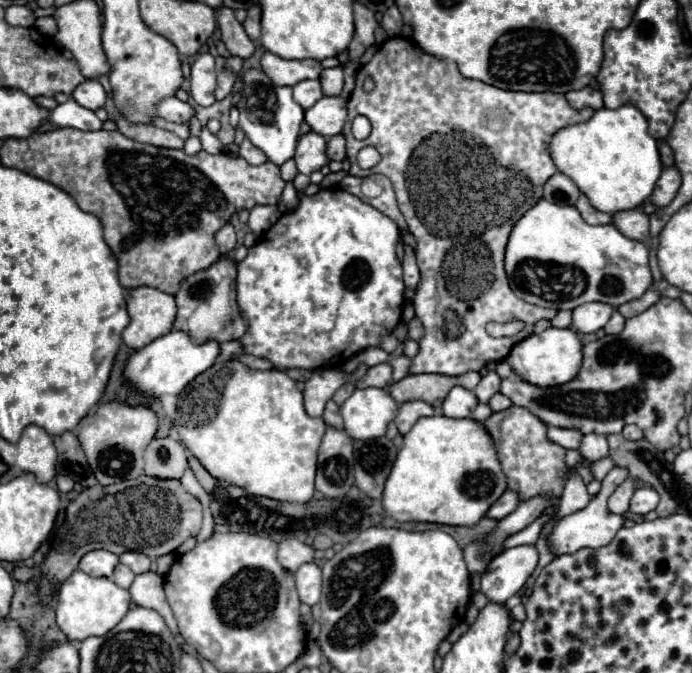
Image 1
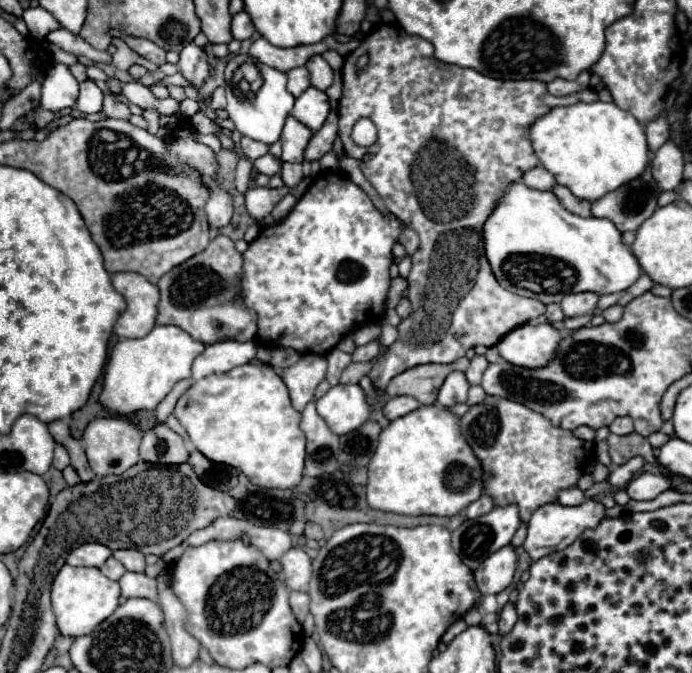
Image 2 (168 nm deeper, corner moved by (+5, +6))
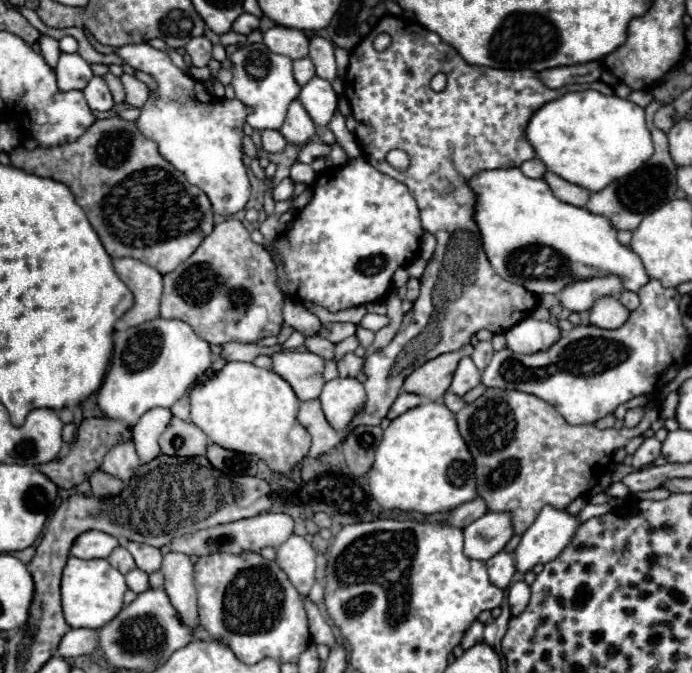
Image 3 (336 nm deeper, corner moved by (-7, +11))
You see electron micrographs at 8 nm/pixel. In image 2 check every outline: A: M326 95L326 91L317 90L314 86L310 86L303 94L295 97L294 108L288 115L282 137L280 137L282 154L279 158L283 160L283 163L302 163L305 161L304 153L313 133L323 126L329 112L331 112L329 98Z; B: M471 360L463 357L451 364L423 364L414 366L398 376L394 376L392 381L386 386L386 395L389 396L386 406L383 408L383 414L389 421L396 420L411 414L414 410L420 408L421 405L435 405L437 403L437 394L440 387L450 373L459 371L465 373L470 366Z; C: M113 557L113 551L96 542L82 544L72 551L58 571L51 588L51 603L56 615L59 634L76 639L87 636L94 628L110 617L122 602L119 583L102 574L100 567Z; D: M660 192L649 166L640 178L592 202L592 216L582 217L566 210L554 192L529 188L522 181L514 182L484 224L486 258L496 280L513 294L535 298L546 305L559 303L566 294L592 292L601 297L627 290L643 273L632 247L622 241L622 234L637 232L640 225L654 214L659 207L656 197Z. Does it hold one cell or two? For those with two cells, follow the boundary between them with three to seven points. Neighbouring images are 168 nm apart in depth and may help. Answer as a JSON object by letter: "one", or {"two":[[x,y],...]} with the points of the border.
{"A":{"two":[[290,115],[301,121],[313,132]]},"B":{"two":[[389,397],[403,394],[411,395],[421,404]]},"C":{"two":[[67,564],[97,567],[99,569]]},"D":{"two":[[592,216],[605,217],[622,233]]}}

